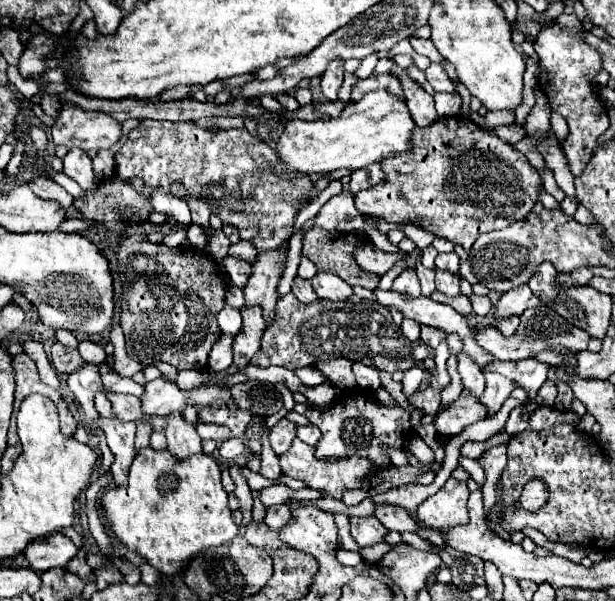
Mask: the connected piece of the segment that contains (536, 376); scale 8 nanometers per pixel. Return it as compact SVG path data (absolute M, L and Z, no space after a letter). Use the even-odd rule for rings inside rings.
M535 358L517 360L517 362L491 362L483 372L499 372L507 378L513 378L521 388L529 392L529 398L535 398L541 384L547 380L551 364L539 362Z

